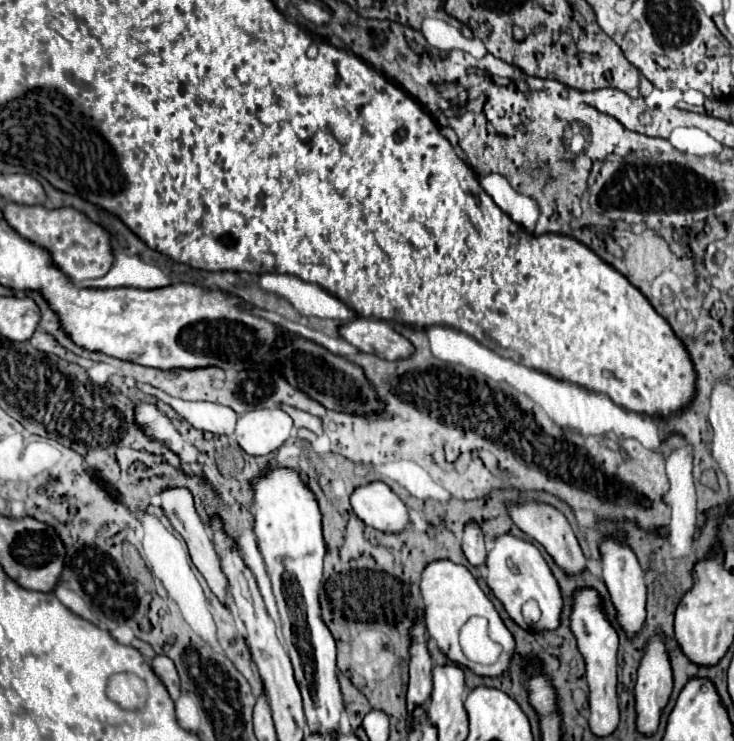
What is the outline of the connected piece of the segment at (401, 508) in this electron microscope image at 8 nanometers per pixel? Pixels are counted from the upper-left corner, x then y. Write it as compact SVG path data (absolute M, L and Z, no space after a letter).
M372 481L362 487L356 487L350 495L350 505L354 515L374 529L398 533L402 531L402 527L408 525L406 505L382 481Z

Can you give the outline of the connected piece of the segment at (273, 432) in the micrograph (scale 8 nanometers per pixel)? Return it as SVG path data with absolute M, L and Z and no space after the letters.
M256 409L238 415L236 441L250 455L266 455L278 449L292 433L292 419L286 411Z

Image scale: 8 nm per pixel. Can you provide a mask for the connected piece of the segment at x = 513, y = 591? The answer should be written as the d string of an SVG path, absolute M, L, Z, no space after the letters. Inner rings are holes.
M498 535L494 541L492 541L492 547L486 555L486 569L488 569L488 587L492 589L492 593L502 601L504 609L508 611L508 615L520 625L520 627L528 627L528 623L524 623L524 617L522 617L522 605L528 601L528 599L534 599L540 607L540 621L536 623L540 629L542 627L558 627L558 619L560 619L560 611L562 611L562 597L560 597L560 589L558 589L558 583L548 567L548 563L544 561L542 553L538 551L536 545L524 541L524 539L518 539L514 535ZM512 559L518 567L520 567L520 573L512 573L506 565L506 561Z

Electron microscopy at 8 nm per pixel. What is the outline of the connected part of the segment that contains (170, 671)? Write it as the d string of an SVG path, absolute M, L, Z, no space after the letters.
M156 655L152 659L152 671L160 677L160 681L164 683L164 687L168 689L172 699L180 697L180 677L176 673L176 667L172 663L172 659L168 659L166 655Z

